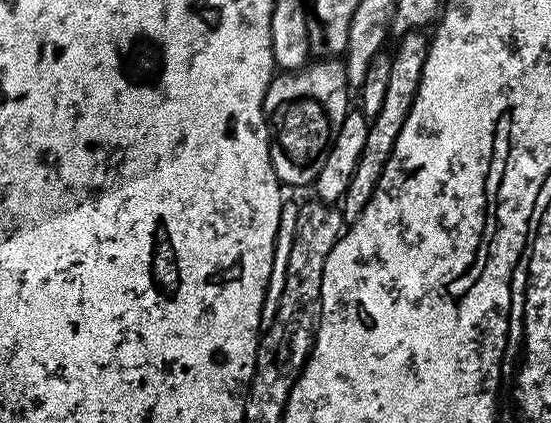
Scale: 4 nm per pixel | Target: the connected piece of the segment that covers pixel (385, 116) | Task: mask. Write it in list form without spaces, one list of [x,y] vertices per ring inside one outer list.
[[[422,30],[406,31],[398,36],[395,51],[391,55],[392,73],[389,85],[386,86],[385,101],[381,111],[370,120],[369,137],[365,137],[365,149],[361,149],[361,161],[357,161],[357,169],[353,169],[353,177],[349,177],[349,189],[345,189],[341,200],[341,210],[344,224],[350,225],[361,217],[365,205],[369,205],[369,197],[377,189],[377,181],[381,181],[381,173],[385,173],[385,161],[393,153],[393,145],[397,145],[397,137],[401,134],[401,127],[413,109],[415,98],[421,85],[421,73],[425,69],[428,36]]]

